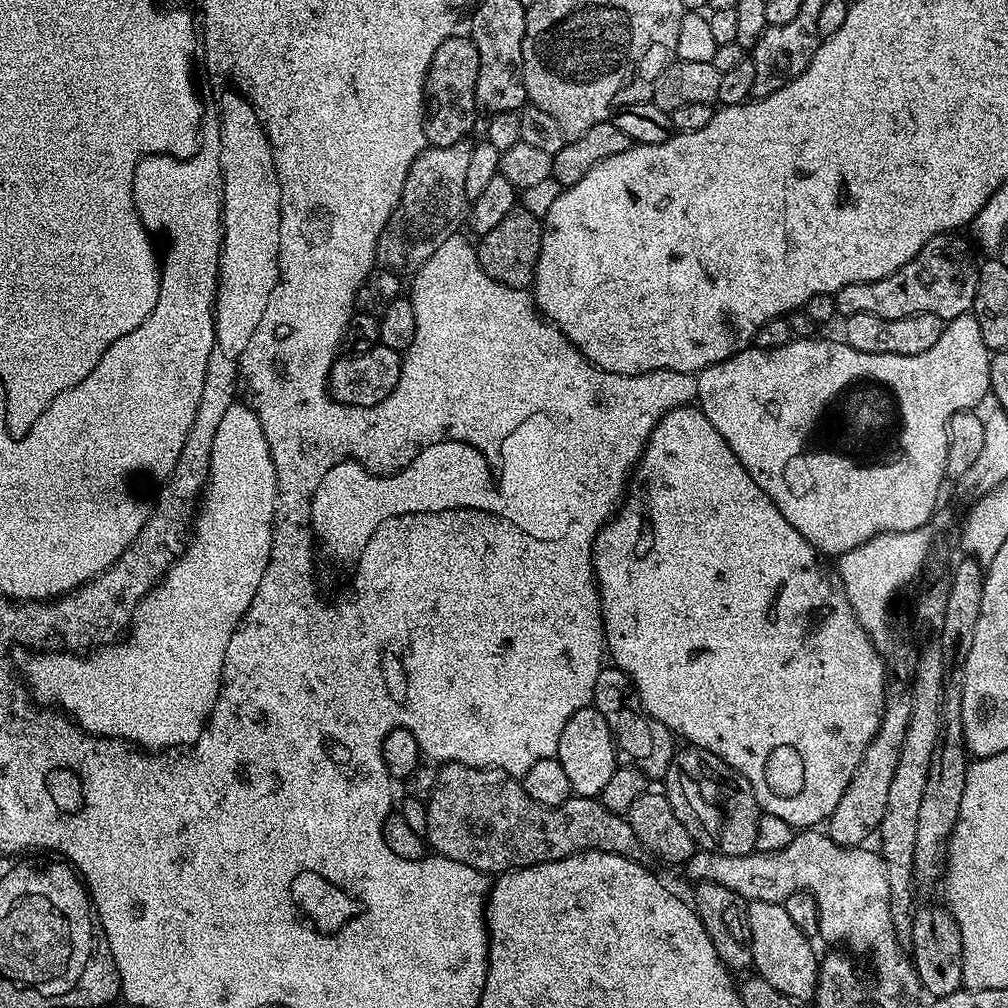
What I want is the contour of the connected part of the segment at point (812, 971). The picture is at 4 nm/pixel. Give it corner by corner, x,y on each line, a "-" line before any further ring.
751,901
748,905
750,938
752,939
752,968
774,990
782,990
791,1000
811,1001
816,995
820,960
812,949
813,941
794,926
783,903

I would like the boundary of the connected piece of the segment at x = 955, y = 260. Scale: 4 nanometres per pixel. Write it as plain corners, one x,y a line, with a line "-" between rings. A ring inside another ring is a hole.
941,234
930,238
910,262
894,274
874,282
854,282
834,294
836,310
841,317
850,314
878,314
878,318
906,318
914,314
938,314
945,322
971,313
976,293
978,260
968,249
969,241
960,234

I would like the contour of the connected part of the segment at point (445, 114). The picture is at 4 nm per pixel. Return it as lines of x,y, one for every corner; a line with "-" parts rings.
453,34
434,50
428,77
424,83
424,133
434,148
454,146
465,139
476,124
476,83
478,82
478,50
471,35

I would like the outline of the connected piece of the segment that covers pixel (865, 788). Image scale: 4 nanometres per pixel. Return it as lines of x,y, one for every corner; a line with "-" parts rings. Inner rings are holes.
889,691
884,697
884,713
874,738
866,746
838,806
826,821
826,834
841,848
863,845
868,835
875,833
886,810
886,798
890,795
890,782
894,782
894,770
898,766
900,747
904,745
910,722
912,697
907,691

